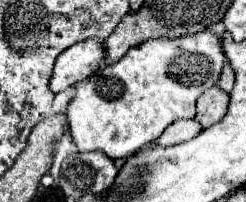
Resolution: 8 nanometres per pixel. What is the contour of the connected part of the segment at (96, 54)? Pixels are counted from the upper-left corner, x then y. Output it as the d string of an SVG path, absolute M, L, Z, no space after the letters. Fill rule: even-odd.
M84 40L66 48L66 52L62 52L54 64L54 74L50 80L52 92L66 90L76 82L86 80L104 64L104 60L104 40Z

